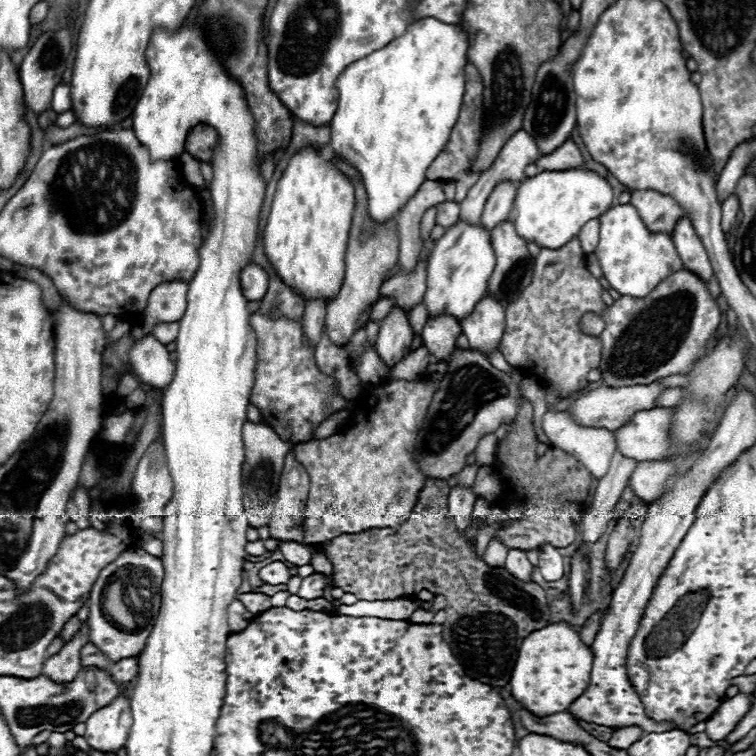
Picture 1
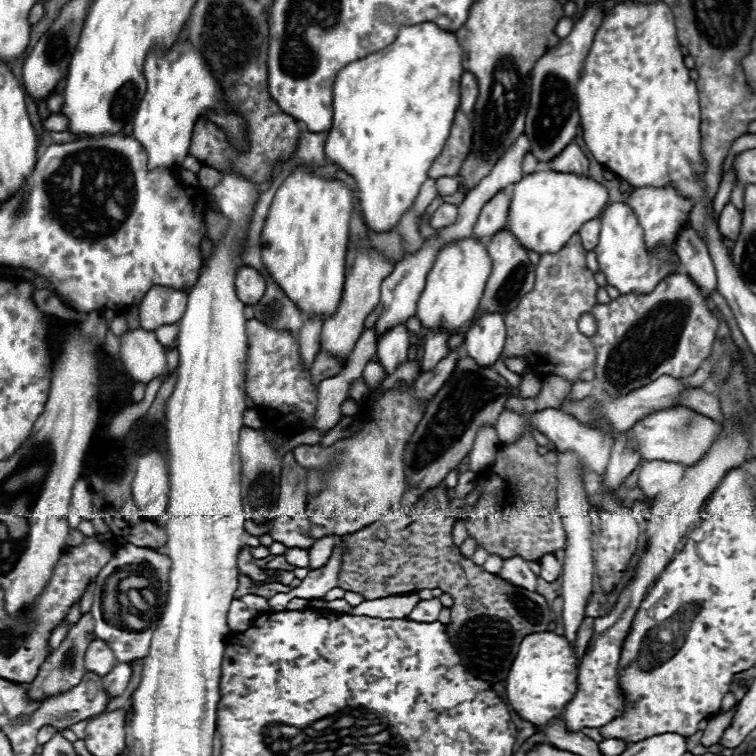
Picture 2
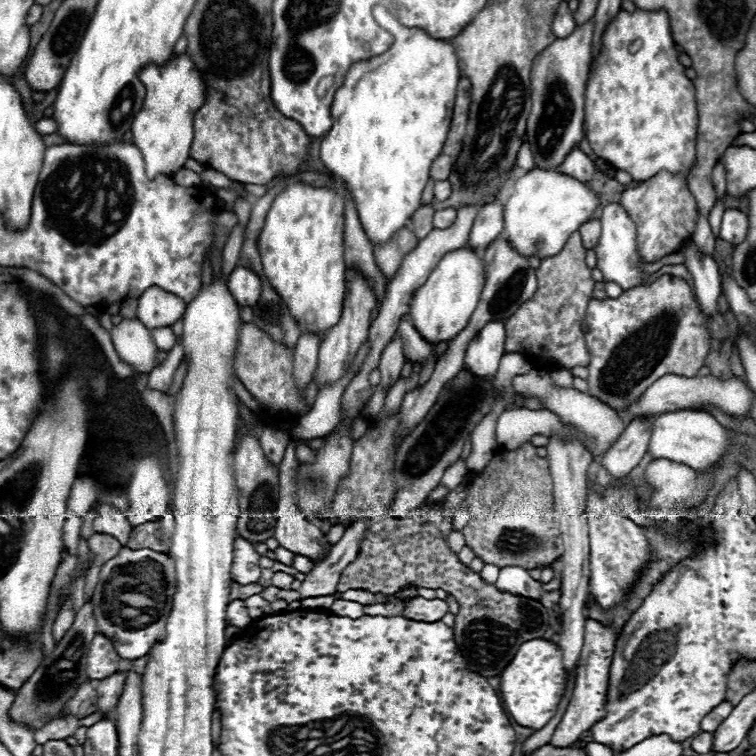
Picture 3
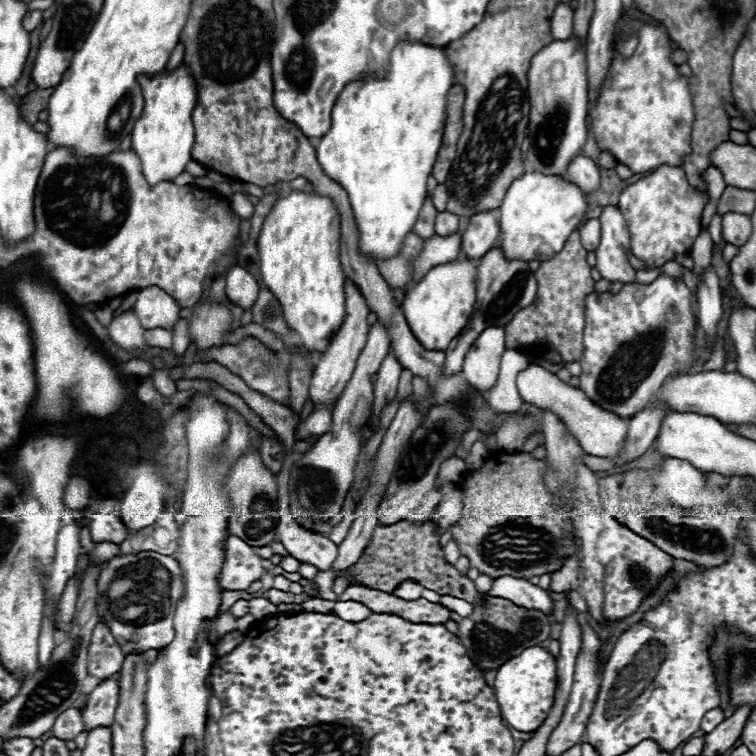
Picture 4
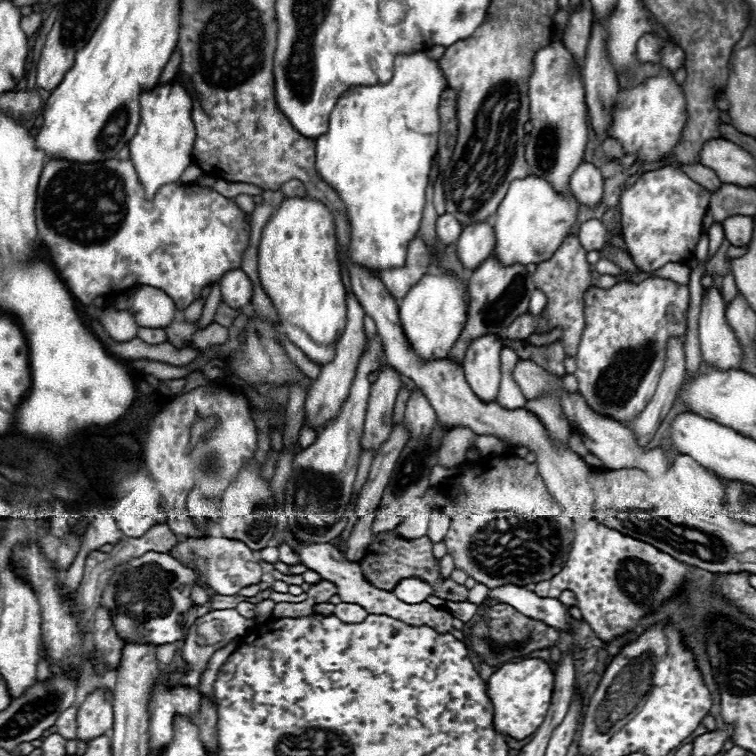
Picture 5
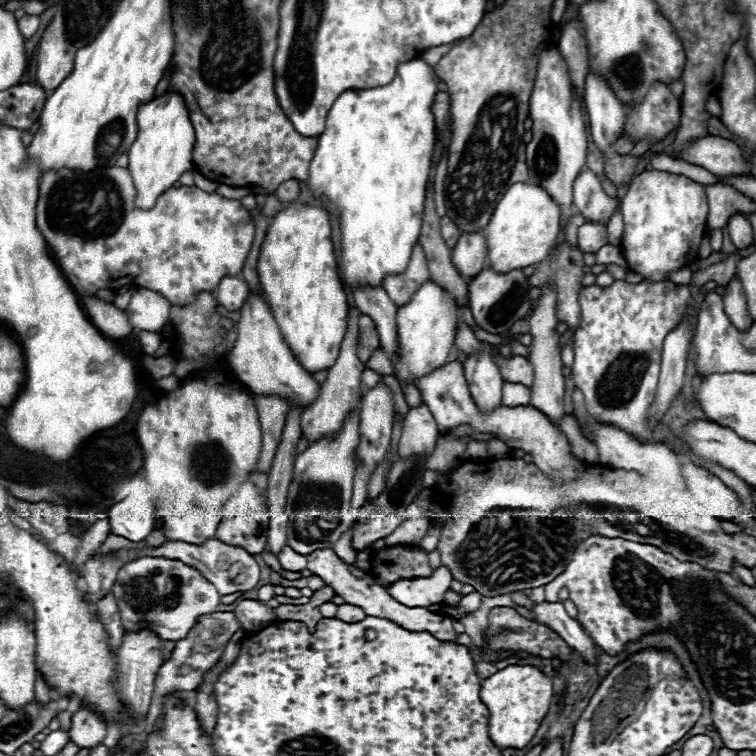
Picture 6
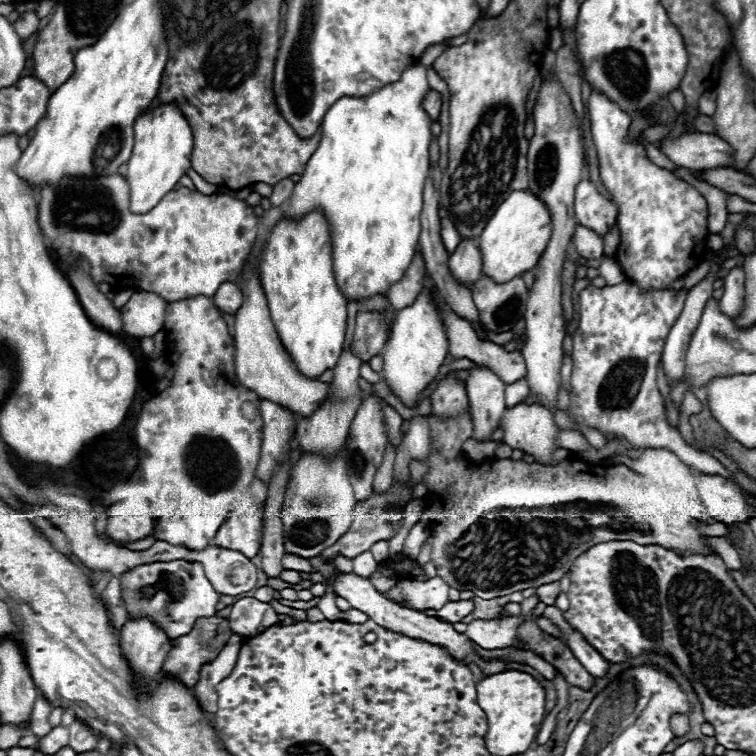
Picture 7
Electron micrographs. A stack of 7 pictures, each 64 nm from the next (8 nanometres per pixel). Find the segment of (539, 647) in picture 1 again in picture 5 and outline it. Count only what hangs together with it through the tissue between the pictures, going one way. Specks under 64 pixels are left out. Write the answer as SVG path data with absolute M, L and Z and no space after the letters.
M522 658L518 662L508 662L500 670L496 670L486 686L488 696L494 704L496 730L506 736L522 740L538 730L550 708L554 692L554 672L542 658Z

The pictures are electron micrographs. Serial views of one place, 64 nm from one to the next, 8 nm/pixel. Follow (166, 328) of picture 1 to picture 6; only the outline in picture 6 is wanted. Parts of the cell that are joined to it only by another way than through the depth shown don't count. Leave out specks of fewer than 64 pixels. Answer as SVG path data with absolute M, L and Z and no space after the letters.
M142 330L142 332L138 332L136 336L138 336L138 340L142 342L142 348L144 348L144 352L146 352L148 356L152 356L154 350L156 350L156 348L160 346L160 342L162 342L162 334L160 334L160 332Z

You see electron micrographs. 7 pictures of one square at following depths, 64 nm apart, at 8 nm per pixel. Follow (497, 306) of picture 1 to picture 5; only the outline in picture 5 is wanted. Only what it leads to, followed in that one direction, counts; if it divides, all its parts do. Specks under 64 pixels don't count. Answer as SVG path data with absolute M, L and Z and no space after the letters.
M484 334L476 338L464 360L462 360L462 370L464 376L474 390L476 396L484 402L494 402L500 386L500 350L502 342L498 334Z

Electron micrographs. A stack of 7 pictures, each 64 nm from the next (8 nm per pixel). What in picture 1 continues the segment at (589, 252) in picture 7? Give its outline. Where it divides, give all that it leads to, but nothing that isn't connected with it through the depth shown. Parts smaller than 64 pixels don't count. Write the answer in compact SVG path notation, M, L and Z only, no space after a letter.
M594 218L594 220L586 222L584 228L578 232L578 240L580 240L582 250L584 250L586 254L590 254L590 252L596 250L596 244L598 244L598 232L600 232L598 228L600 228L600 222Z

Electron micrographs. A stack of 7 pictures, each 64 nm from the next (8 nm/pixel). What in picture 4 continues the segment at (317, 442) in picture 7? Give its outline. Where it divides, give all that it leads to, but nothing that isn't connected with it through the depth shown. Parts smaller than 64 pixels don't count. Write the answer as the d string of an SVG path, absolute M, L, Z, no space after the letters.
M346 280L346 316L344 316L344 322L334 332L334 336L330 338L328 350L318 356L314 376L312 376L312 382L310 382L310 398L314 400L316 406L338 400L340 394L344 392L348 380L352 378L356 360L358 360L358 356L360 356L360 352L366 344L366 334L370 330L370 324L366 320L368 314L370 314L370 308L368 308L366 298L362 296L362 292L358 290L358 286L352 280Z

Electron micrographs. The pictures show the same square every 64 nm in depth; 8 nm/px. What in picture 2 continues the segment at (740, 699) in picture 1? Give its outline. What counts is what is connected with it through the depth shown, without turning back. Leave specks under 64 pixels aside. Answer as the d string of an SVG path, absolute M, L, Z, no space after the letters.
M736 702L728 712L722 712L722 714L716 714L716 716L710 718L710 722L708 722L706 730L704 730L704 736L702 736L702 744L704 746L712 746L712 744L720 742L724 730L732 724L732 718L734 718L734 714L738 710L738 704L740 702Z

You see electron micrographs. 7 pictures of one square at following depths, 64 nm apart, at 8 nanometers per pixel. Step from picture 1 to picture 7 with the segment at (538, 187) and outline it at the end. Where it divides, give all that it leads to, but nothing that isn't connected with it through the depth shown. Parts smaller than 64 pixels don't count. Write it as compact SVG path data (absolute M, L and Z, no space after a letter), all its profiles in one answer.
M514 190L496 208L484 232L478 236L480 252L484 252L484 274L494 280L512 280L538 264L552 236L552 214L548 206L530 190Z

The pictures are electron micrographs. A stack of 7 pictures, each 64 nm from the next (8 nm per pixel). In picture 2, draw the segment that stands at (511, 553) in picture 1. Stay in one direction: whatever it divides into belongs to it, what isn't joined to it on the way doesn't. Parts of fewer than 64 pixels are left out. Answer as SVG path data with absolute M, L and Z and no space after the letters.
M512 556L504 562L502 570L500 570L500 576L504 576L508 582L512 584L520 584L522 588L532 588L536 590L536 576L534 572L530 570L528 562L520 556Z

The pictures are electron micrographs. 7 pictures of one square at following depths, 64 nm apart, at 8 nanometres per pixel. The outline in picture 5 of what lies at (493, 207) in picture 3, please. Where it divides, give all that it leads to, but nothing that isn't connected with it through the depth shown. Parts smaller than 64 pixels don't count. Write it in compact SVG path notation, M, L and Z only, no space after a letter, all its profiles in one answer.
M488 220L474 222L462 230L456 242L456 254L464 268L476 270L492 254L494 244L496 236L492 224L488 224Z

